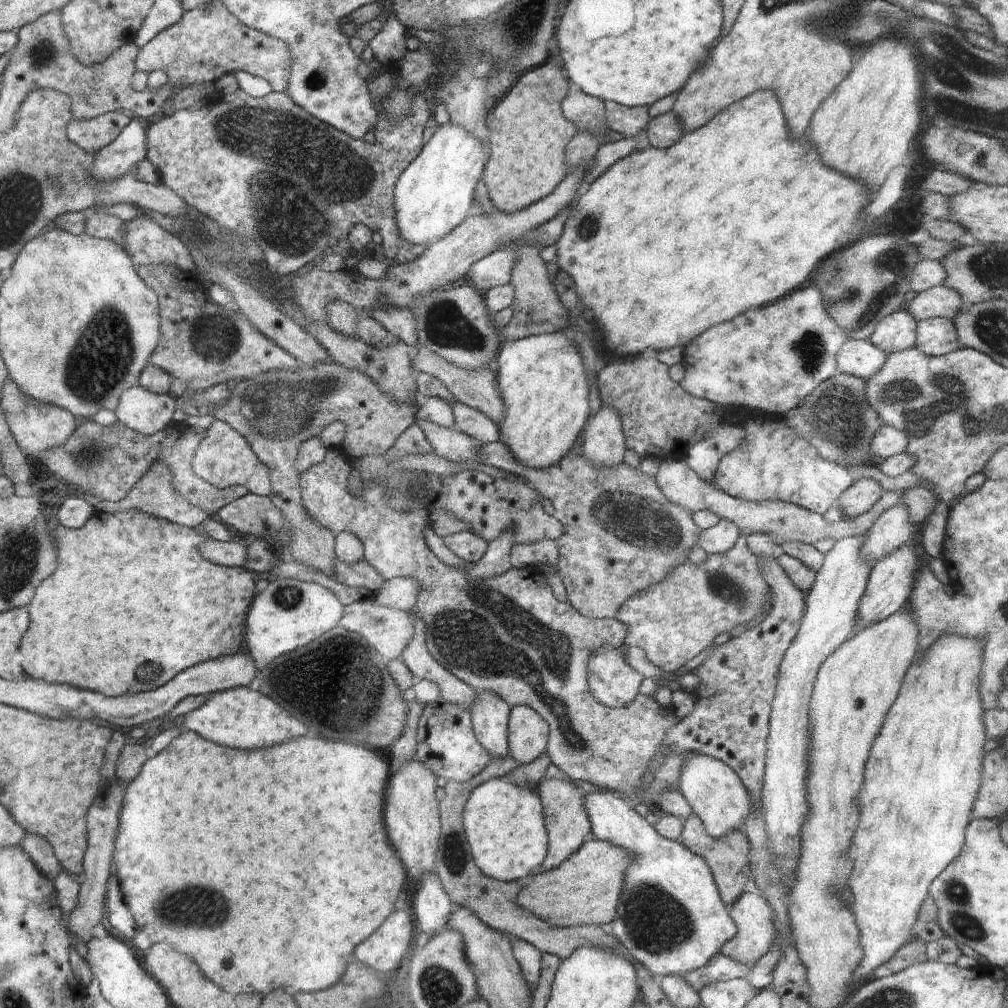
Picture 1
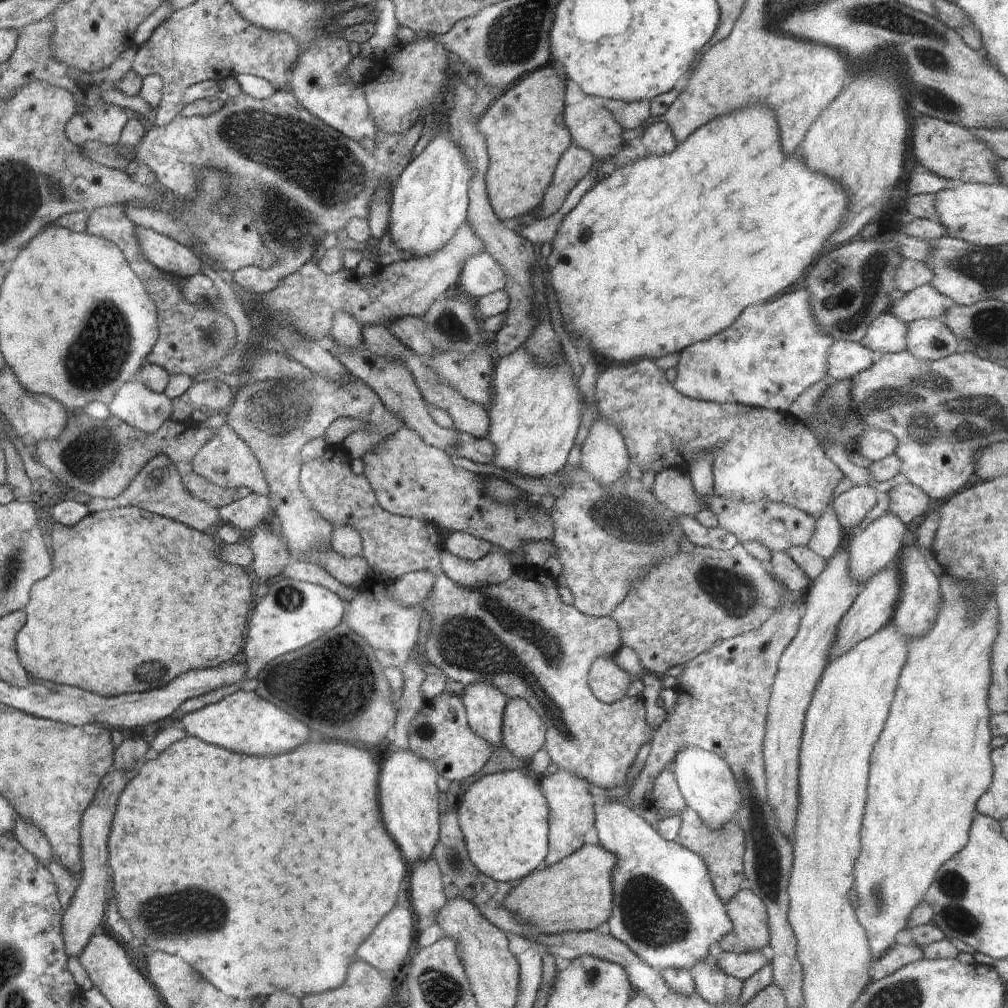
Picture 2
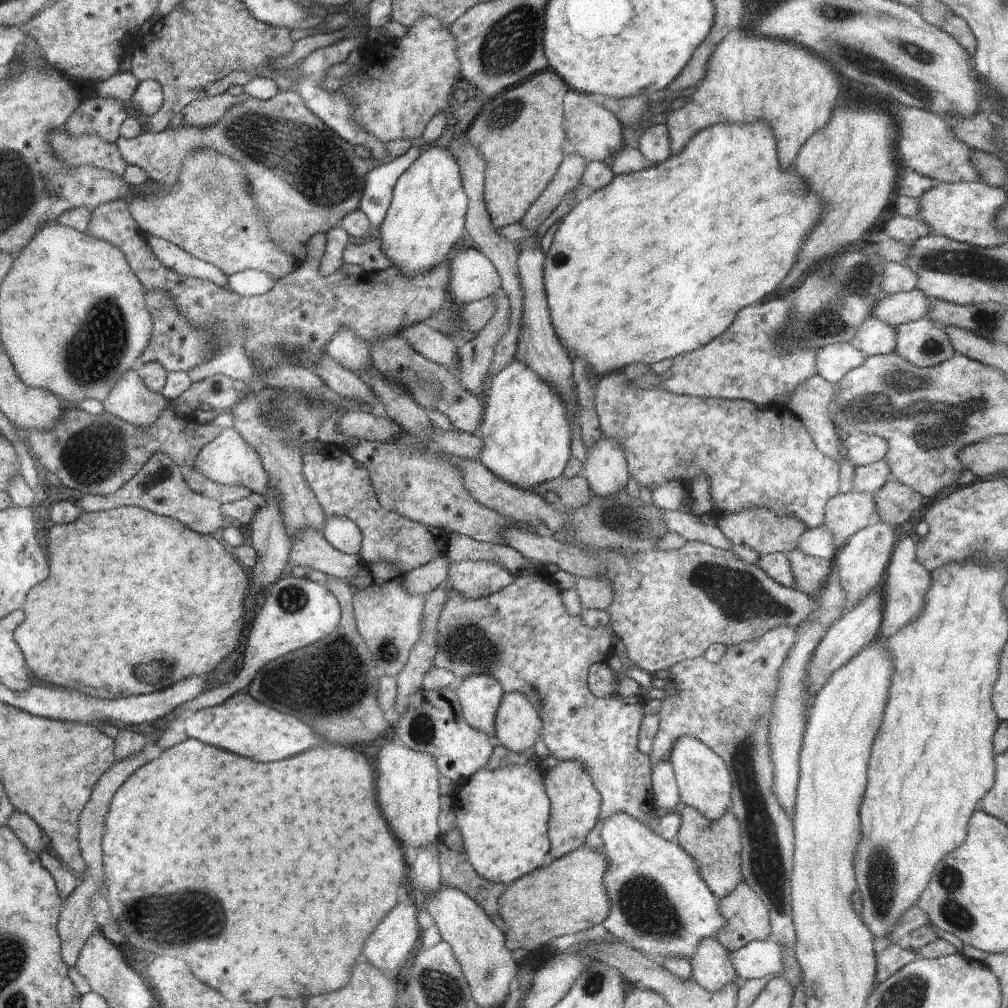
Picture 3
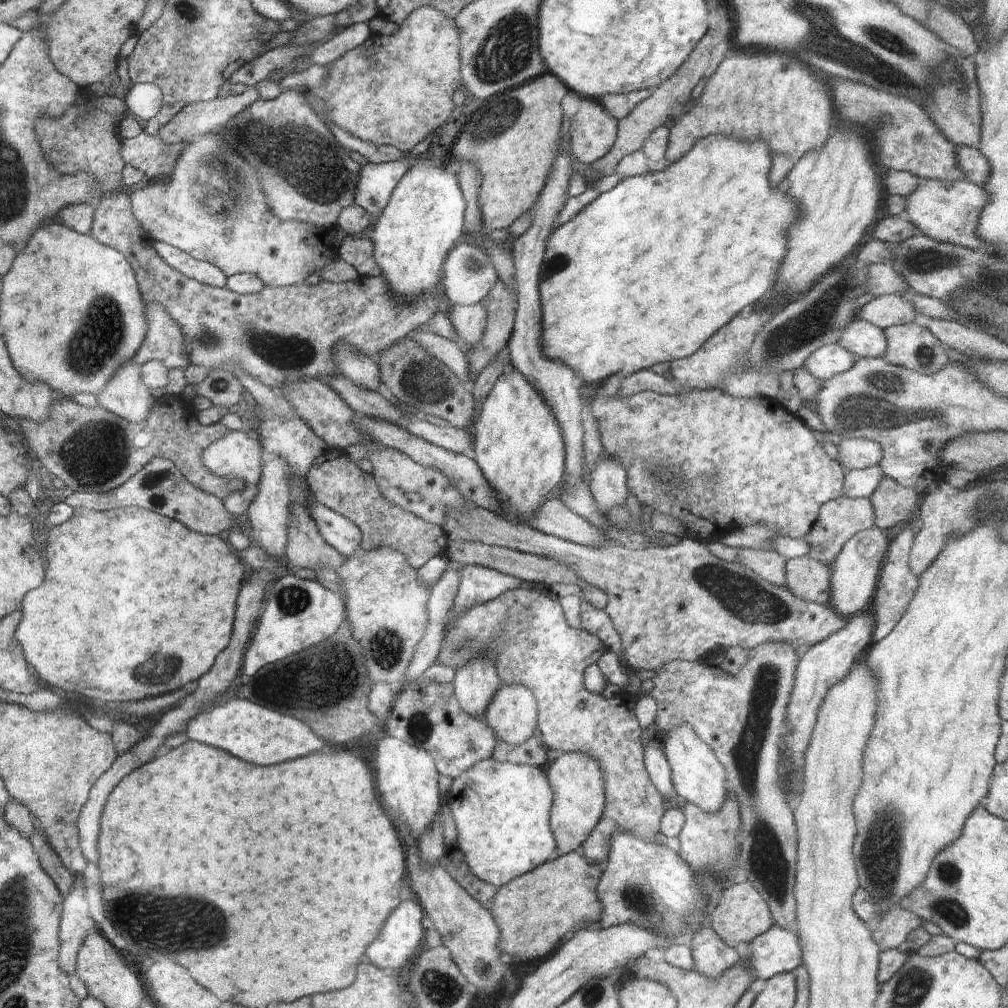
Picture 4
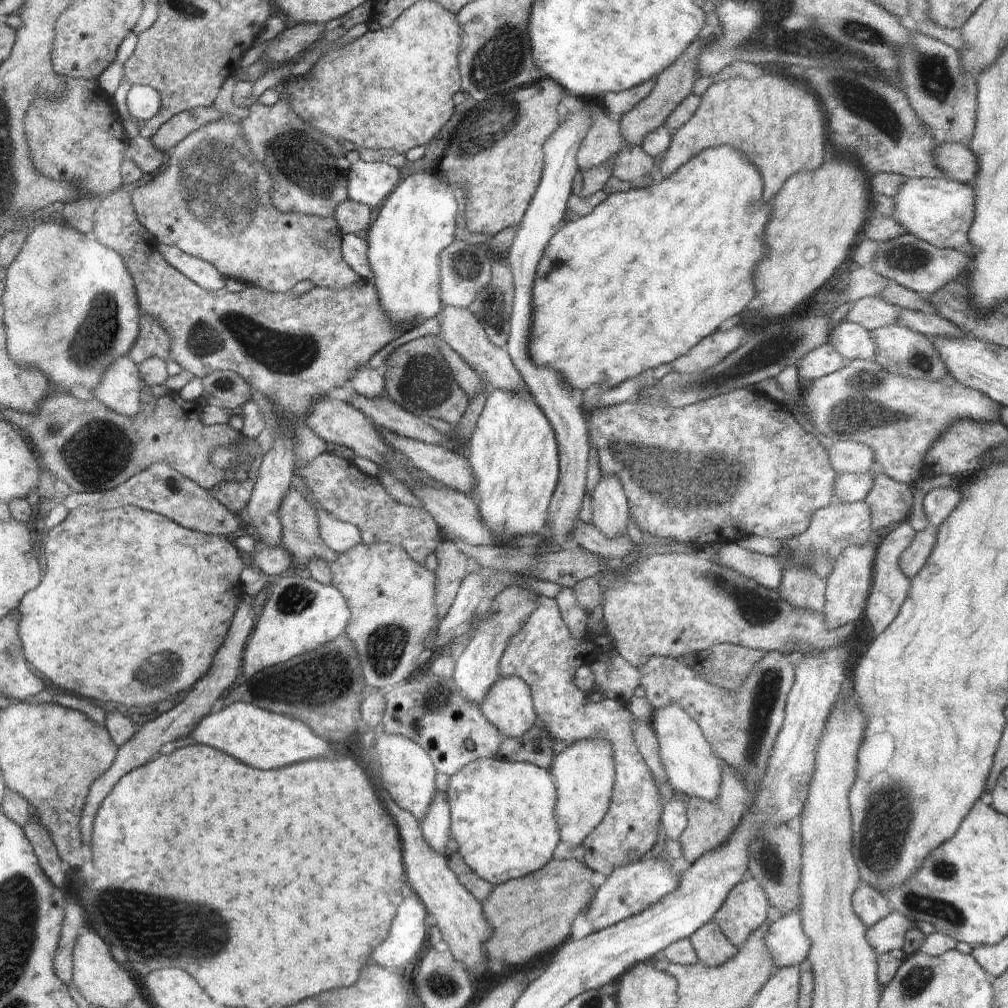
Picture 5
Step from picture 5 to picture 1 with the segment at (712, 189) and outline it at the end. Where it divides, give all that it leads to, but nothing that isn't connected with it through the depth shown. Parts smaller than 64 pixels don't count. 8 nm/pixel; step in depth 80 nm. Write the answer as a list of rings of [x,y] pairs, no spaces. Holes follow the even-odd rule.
[[[758,91],[726,107],[697,131],[684,133],[673,147],[667,149],[651,147],[629,154],[616,162],[610,162],[611,167],[599,174],[599,178],[590,183],[589,190],[578,198],[578,204],[573,207],[571,217],[566,220],[562,234],[556,242],[555,262],[559,270],[564,270],[572,278],[576,286],[575,290],[578,292],[578,306],[579,308],[584,306],[593,324],[596,324],[599,329],[600,340],[604,340],[609,352],[625,358],[636,354],[641,356],[651,348],[661,351],[674,347],[684,348],[710,327],[728,323],[734,316],[742,314],[748,308],[762,308],[762,304],[776,302],[782,296],[790,294],[792,290],[800,288],[806,280],[812,280],[812,274],[818,262],[821,263],[822,259],[834,250],[846,248],[844,245],[852,232],[860,229],[856,226],[856,218],[870,202],[867,189],[859,180],[842,173],[838,174],[835,170],[824,166],[820,155],[807,140],[809,128],[802,139],[792,142],[781,106],[774,92]],[[756,154],[762,154],[764,160],[756,160]],[[762,178],[764,178],[764,184],[762,184]],[[690,266],[700,266],[700,268],[690,268]]]

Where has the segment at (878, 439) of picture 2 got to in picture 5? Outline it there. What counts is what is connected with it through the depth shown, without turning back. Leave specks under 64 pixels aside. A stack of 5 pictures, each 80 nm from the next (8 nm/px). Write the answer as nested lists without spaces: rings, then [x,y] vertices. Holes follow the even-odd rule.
[[[853,440],[834,441],[827,453],[830,464],[838,475],[840,473],[860,474],[875,468],[871,448]]]

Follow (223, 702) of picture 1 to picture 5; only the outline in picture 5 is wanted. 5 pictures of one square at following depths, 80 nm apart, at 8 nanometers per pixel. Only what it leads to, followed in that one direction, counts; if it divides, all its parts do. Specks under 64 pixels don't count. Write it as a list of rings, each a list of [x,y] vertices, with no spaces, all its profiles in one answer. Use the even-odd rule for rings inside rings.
[[[242,701],[226,705],[215,714],[206,715],[189,735],[197,743],[217,748],[225,753],[230,752],[230,756],[238,756],[238,760],[242,760],[244,764],[262,770],[332,756],[328,742],[314,736],[308,725]]]

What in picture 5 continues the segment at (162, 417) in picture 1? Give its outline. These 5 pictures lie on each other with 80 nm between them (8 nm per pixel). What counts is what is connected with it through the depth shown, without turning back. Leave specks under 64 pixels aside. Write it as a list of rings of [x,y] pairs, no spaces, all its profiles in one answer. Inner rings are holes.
[[[127,354],[120,355],[110,361],[92,393],[102,404],[118,413],[137,415],[143,390],[141,382],[137,364]]]

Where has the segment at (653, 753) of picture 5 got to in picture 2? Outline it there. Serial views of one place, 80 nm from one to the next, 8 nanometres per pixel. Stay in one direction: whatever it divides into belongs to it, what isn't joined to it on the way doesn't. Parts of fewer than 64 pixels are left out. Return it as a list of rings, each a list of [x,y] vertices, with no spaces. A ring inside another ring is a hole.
[[[667,765],[655,778],[650,792],[650,804],[657,810],[668,810],[676,814],[686,809],[685,800],[676,782],[672,765]]]

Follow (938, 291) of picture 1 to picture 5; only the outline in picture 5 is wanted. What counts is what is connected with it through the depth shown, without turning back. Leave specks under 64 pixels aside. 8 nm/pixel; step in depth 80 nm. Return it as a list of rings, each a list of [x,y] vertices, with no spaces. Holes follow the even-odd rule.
[[[862,297],[850,303],[842,321],[858,323],[870,332],[880,327],[894,325],[901,308],[888,304],[882,297]]]

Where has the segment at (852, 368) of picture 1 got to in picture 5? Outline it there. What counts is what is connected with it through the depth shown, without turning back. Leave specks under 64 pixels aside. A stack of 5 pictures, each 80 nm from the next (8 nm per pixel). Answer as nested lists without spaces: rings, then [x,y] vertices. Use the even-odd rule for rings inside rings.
[[[822,343],[802,356],[797,362],[796,368],[800,379],[813,381],[838,370],[847,361],[828,343]]]

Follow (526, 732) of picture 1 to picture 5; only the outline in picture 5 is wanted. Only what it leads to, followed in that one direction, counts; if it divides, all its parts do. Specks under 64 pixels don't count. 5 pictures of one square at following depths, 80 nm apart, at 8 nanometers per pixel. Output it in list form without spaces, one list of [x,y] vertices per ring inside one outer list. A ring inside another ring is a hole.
[[[500,676],[481,700],[485,716],[504,737],[519,737],[538,721],[532,689],[516,676]]]

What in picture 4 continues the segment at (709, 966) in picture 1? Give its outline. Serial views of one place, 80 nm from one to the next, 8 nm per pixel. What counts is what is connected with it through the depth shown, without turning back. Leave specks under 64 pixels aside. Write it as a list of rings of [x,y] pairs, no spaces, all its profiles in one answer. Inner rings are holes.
[[[779,924],[749,943],[740,944],[737,951],[741,960],[748,961],[757,978],[762,980],[778,973],[792,973],[803,962],[797,932]]]

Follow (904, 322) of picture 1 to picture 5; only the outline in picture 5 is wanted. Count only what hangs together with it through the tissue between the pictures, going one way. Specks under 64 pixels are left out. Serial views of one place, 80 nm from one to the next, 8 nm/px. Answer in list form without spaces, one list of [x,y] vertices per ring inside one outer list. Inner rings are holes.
[[[845,320],[830,329],[827,342],[846,360],[875,360],[876,345],[872,333],[858,323],[847,323]]]

